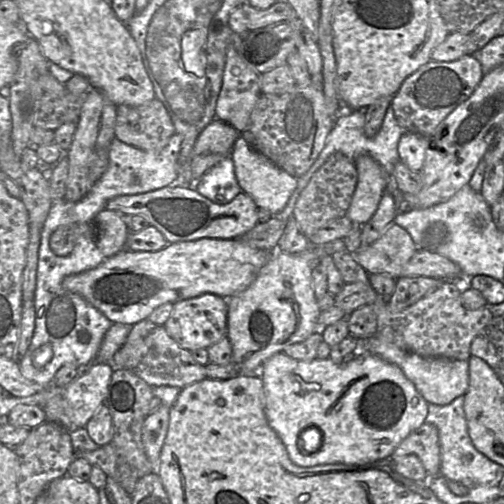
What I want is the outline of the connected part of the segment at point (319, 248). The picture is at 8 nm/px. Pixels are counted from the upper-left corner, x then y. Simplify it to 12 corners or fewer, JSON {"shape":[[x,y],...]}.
{"shape":[[343,239],[276,250],[228,303],[240,375],[315,332],[312,272]]}

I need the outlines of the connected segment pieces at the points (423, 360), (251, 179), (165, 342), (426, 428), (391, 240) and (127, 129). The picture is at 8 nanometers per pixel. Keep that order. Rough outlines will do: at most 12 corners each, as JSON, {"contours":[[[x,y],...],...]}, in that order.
{"contours":[[[378,336],[361,349],[397,365],[428,404],[468,389],[468,361],[423,357]],[[242,136],[230,156],[242,190],[280,213],[297,178]],[[156,325],[126,369],[150,386],[182,389],[205,366]],[[424,422],[403,439],[390,461],[413,454],[428,477],[440,475],[437,428]],[[392,223],[371,245],[353,253],[371,274],[400,277],[417,250]],[[164,104],[117,106],[115,137],[160,151],[176,134]]]}

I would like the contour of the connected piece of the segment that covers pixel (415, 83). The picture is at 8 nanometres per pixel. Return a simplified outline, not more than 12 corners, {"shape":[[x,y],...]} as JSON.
{"shape":[[473,55],[429,61],[391,99],[404,132],[431,137],[483,75]]}

